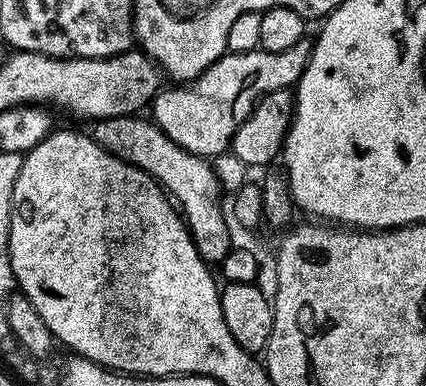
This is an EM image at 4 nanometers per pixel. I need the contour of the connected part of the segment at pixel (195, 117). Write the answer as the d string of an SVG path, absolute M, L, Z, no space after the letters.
M305 39L277 53L268 53L262 48L249 53L225 52L195 81L172 87L176 89L161 88L150 102L151 120L187 153L215 159L229 152L232 136L267 93L295 86L308 67L312 47L313 42Z

